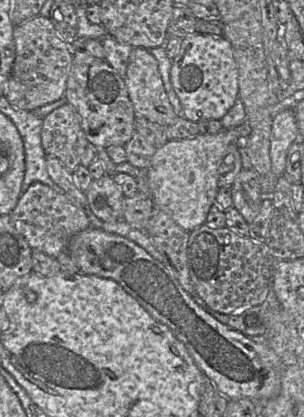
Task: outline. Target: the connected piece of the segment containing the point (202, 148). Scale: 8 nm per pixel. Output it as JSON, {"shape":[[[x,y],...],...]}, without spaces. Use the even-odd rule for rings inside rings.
{"shape":[[[245,120],[239,126],[223,129],[217,134],[171,140],[158,148],[147,168],[147,180],[153,207],[171,217],[181,228],[191,232],[205,224],[208,212],[218,192],[218,167],[221,157],[231,143],[243,142],[251,126]]]}

